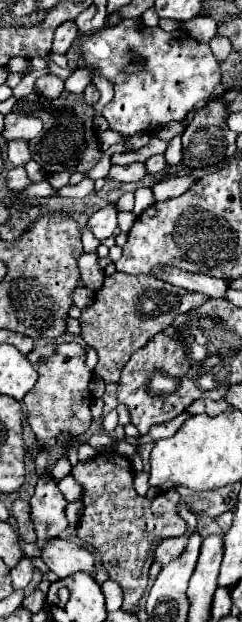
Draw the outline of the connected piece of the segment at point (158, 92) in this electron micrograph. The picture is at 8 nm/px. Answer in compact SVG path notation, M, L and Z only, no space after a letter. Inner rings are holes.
M142 18L122 20L114 28L106 26L100 32L94 32L90 36L78 38L72 44L72 48L68 50L68 54L66 54L68 60L76 62L78 50L82 50L88 70L98 68L114 84L114 100L110 100L106 104L102 116L108 120L110 130L120 132L122 136L134 136L134 134L140 134L140 132L154 134L154 132L158 132L160 126L164 126L164 124L168 124L172 120L184 120L194 110L194 106L200 106L200 104L204 104L210 98L214 88L220 84L220 76L222 76L220 62L212 54L208 44L200 44L198 40L194 40L184 30L176 30L176 32L168 34L160 26L148 28L148 26L142 24ZM132 58L144 58L144 66L138 72L130 72L128 74L128 72L124 72L124 68L130 64Z

